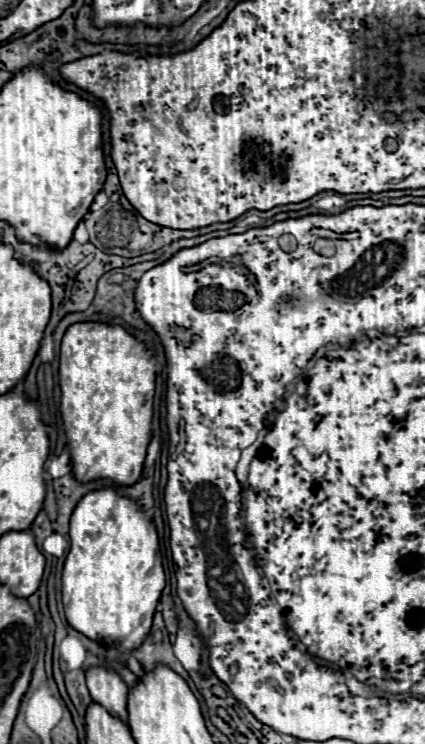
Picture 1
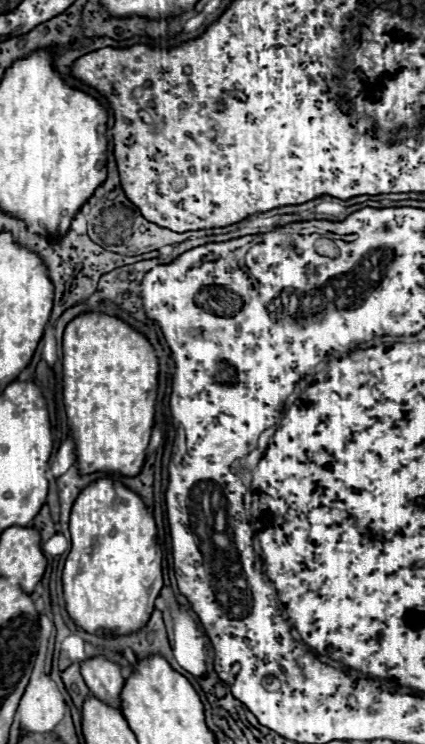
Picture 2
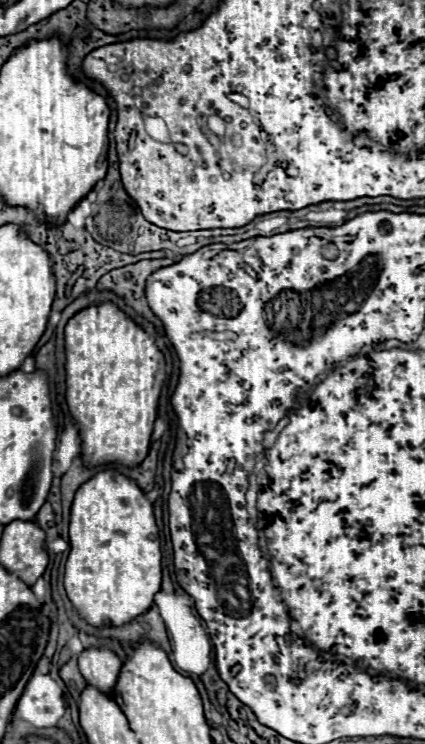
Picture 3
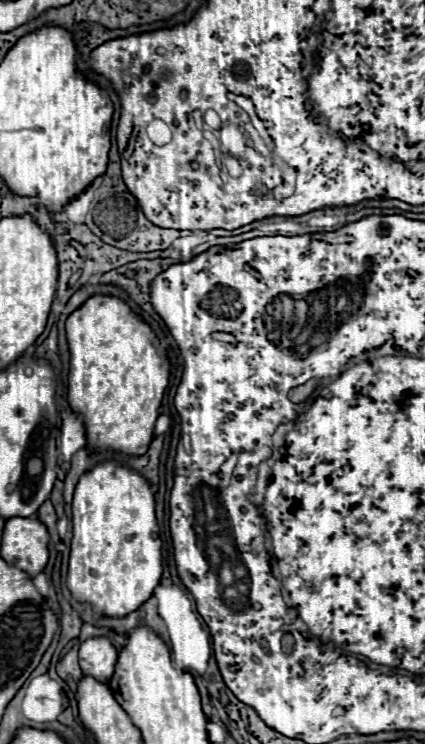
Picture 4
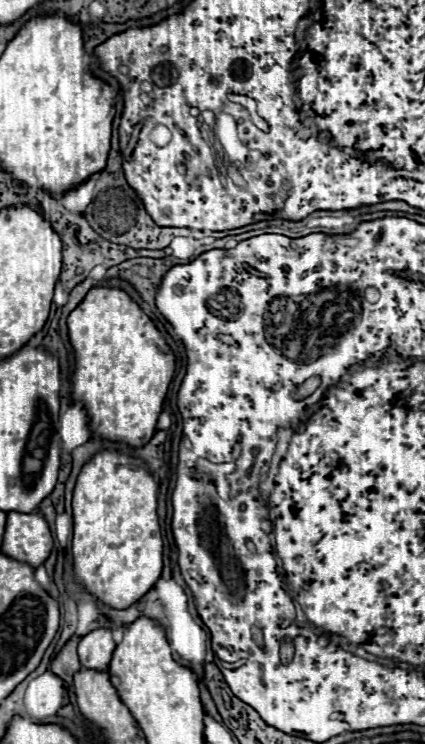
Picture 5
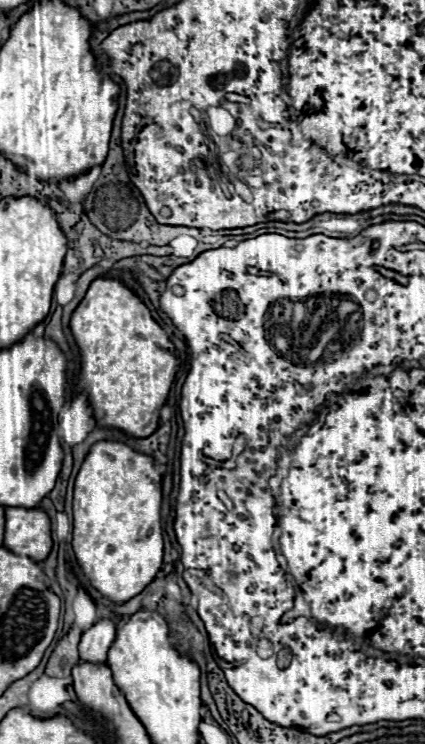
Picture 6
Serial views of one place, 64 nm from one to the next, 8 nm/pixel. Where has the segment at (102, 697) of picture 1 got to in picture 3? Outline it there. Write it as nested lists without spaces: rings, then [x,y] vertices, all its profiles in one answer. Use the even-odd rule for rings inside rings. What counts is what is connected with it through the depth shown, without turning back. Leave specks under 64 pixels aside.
[[[90,648],[78,656],[78,666],[82,676],[90,686],[102,690],[102,694],[112,696],[122,662],[118,656],[104,648]]]

